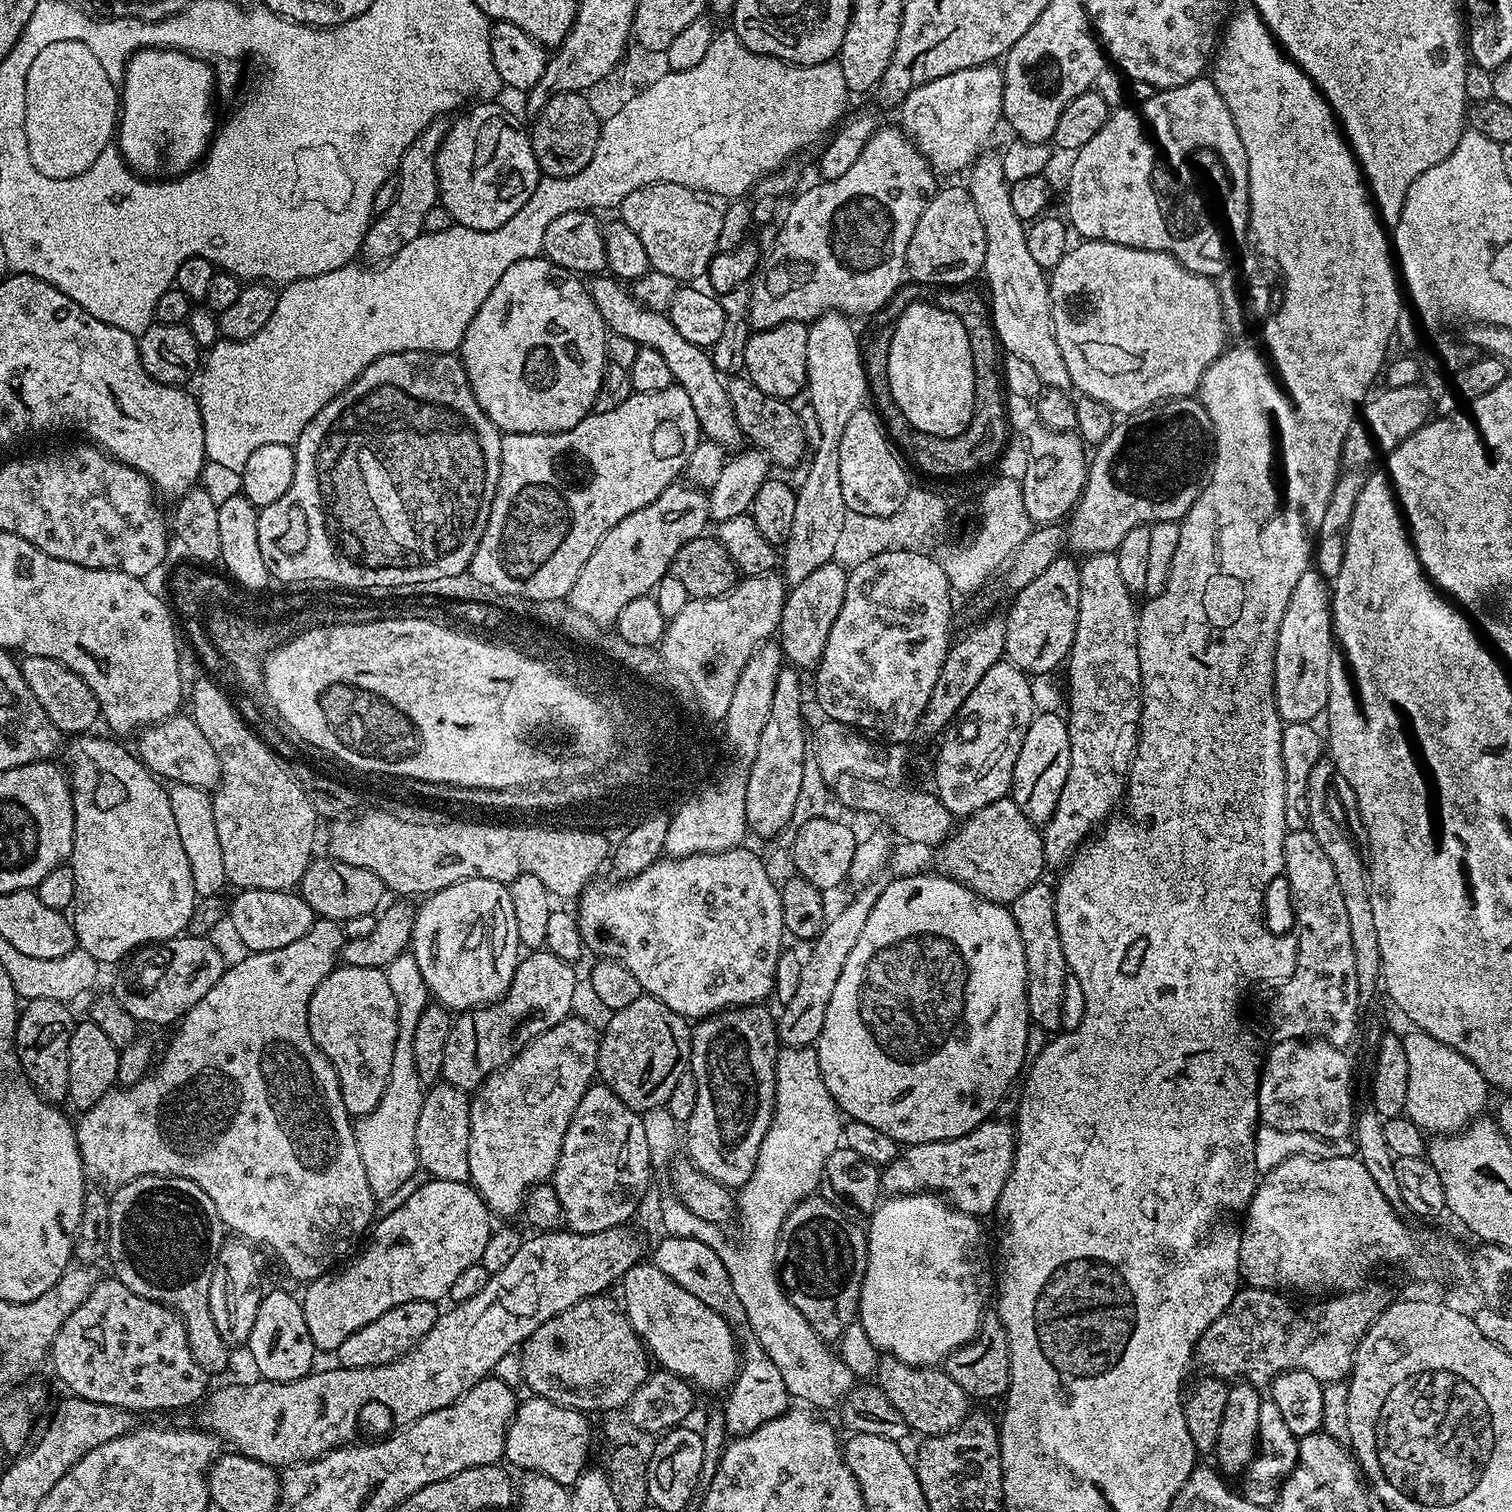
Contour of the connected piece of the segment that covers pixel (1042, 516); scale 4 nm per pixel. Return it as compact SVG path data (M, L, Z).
M1033 419L1032 424L1026 422L1020 432L1024 435L1024 476L1019 477L1022 490L1022 502L1033 525L1043 526L1063 521L1076 507L1076 501L1080 498L1080 492L1084 489L1084 483L1088 477L1089 457L1084 456L1086 445L1075 431L1055 432L1053 428L1047 428L1041 420Z

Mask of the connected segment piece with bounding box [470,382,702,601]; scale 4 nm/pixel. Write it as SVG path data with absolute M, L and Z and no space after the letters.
M675 382L666 390L658 390L658 394L633 392L630 398L626 398L626 402L622 402L622 406L614 406L614 410L605 412L593 411L585 420L578 422L578 426L565 432L503 433L500 438L500 473L496 479L496 492L492 495L486 530L482 530L482 538L474 550L474 558L470 565L472 576L478 578L478 582L486 582L486 586L493 588L501 597L517 596L520 600L563 601L572 591L582 566L586 566L590 554L594 554L598 542L602 542L602 538L606 538L608 531L618 526L618 522L622 522L626 514L634 514L634 510L642 510L642 506L650 506L650 502L654 502L654 498L658 498L662 490L677 483L685 471L688 459L701 441L698 414L694 414L694 405L690 403L686 390L682 390Z

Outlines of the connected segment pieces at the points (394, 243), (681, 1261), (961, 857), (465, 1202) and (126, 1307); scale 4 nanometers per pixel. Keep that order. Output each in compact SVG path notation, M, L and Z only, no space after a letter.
M437 122L426 126L414 142L402 154L400 170L394 179L396 182L396 197L390 202L386 214L375 217L368 225L368 233L364 235L364 241L360 247L360 256L369 265L379 266L384 261L394 258L398 250L402 250L404 241L418 238L424 232L426 222L426 210L437 207L440 199L440 187L436 177L436 151L440 149L440 143L444 141L445 125Z
M665 1235L663 1239L657 1242L653 1252L651 1249L651 1263L655 1264L658 1270L662 1270L662 1274L666 1274L666 1278L670 1278L675 1284L683 1284L687 1292L698 1298L698 1302L706 1302L710 1310L722 1314L724 1321L736 1333L741 1359L740 1370L727 1389L728 1401L723 1401L722 1404L724 1427L733 1437L748 1436L766 1422L789 1411L790 1397L786 1390L786 1382L782 1382L778 1366L774 1366L770 1354L766 1354L762 1342L758 1342L754 1330L748 1325L746 1309L742 1307L742 1301L734 1290L734 1282L730 1282L730 1274L726 1274L726 1266L722 1266L722 1262L716 1259L714 1250L710 1250L706 1242L698 1242L698 1238Z
M1010 798L990 802L990 806L978 810L961 824L964 825L961 828L959 825L952 835L935 849L934 868L939 875L949 876L950 879L974 890L974 894L994 902L997 906L1011 905L1012 900L1018 898L1022 890L1026 890L1026 886L1041 883L1043 876L1040 875L1043 874L1044 868L1046 869L1044 838L1041 829L1032 824L1030 818L1026 818L1026 814L1022 814L1022 810L1018 810L1018 806Z
M428 1178L398 1210L379 1217L370 1232L372 1241L368 1245L365 1243L351 1259L344 1262L349 1264L341 1263L335 1270L323 1272L305 1287L308 1289L302 1295L302 1303L306 1330L310 1330L310 1338L317 1349L321 1353L335 1353L336 1348L342 1346L342 1342L346 1342L350 1334L354 1334L354 1330L362 1330L366 1322L374 1322L374 1318L386 1314L386 1310L394 1310L394 1306L402 1306L402 1302L440 1302L443 1296L447 1297L454 1286L454 1278L458 1278L458 1274L462 1274L462 1270L472 1264L481 1263L486 1239L484 1216L486 1217L485 1202L471 1183Z
M104 1278L97 1279L94 1290L86 1298L86 1302L82 1302L82 1306L78 1306L78 1310L74 1310L74 1314L70 1314L70 1318L66 1318L66 1322L62 1322L62 1326L52 1343L50 1364L51 1360L52 1368L56 1371L57 1378L69 1388L67 1391L71 1395L80 1396L90 1402L102 1402L106 1406L125 1408L128 1412L137 1414L164 1412L167 1408L188 1408L191 1404L196 1403L196 1405L199 1405L205 1399L206 1393L210 1388L210 1385L208 1385L208 1380L210 1380L209 1373L205 1372L202 1366L198 1366L198 1362L194 1362L194 1354L190 1350L186 1326L180 1316L164 1304L159 1304L150 1298L142 1298L138 1294L134 1294L134 1290L130 1290L123 1282L115 1278L109 1278L109 1280L104 1280Z

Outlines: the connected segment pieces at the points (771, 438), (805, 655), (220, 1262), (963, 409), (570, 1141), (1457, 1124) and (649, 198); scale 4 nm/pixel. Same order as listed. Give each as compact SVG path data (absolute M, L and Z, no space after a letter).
M744 374L733 375L727 381L726 387L741 437L749 445L763 452L773 465L781 464L784 468L792 468L800 459L801 461L805 459L806 443L803 428L789 401L779 400L770 394L762 394L762 390L758 390L758 386L754 386L754 382Z
M833 562L826 566L818 566L814 574L808 575L803 582L791 585L787 589L784 598L784 609L780 615L780 627L778 629L778 643L784 659L791 667L797 670L815 669L822 658L822 650L826 650L826 638L830 638L830 626L834 626L834 618L838 618L838 610L842 610L842 598L846 598L846 582L848 572L839 562Z
M240 1238L225 1239L218 1250L214 1274L210 1278L210 1314L218 1334L229 1349L247 1345L250 1330L254 1330L254 1318L258 1318L258 1306L264 1298L265 1285L260 1285L260 1268L256 1265L253 1245Z
M935 302L907 304L894 322L892 341L888 344L888 392L896 408L908 419L909 429L950 438L962 434L971 424L976 409L974 402L974 362L966 327L950 310L940 309Z
M603 1082L593 1083L586 1094L582 1094L574 1118L570 1118L562 1154L550 1177L562 1206L567 1231L595 1234L627 1225L648 1192L652 1164L654 1157L646 1142L641 1113L628 1108Z
M1420 1029L1401 1037L1409 1064L1405 1115L1425 1133L1452 1135L1477 1119L1488 1100L1490 1085L1469 1059Z
M651 184L634 190L634 194L626 194L618 216L642 242L651 271L670 274L677 282L696 282L707 273L713 256L721 247L720 235L724 232L723 214L707 202L712 203L691 188Z

